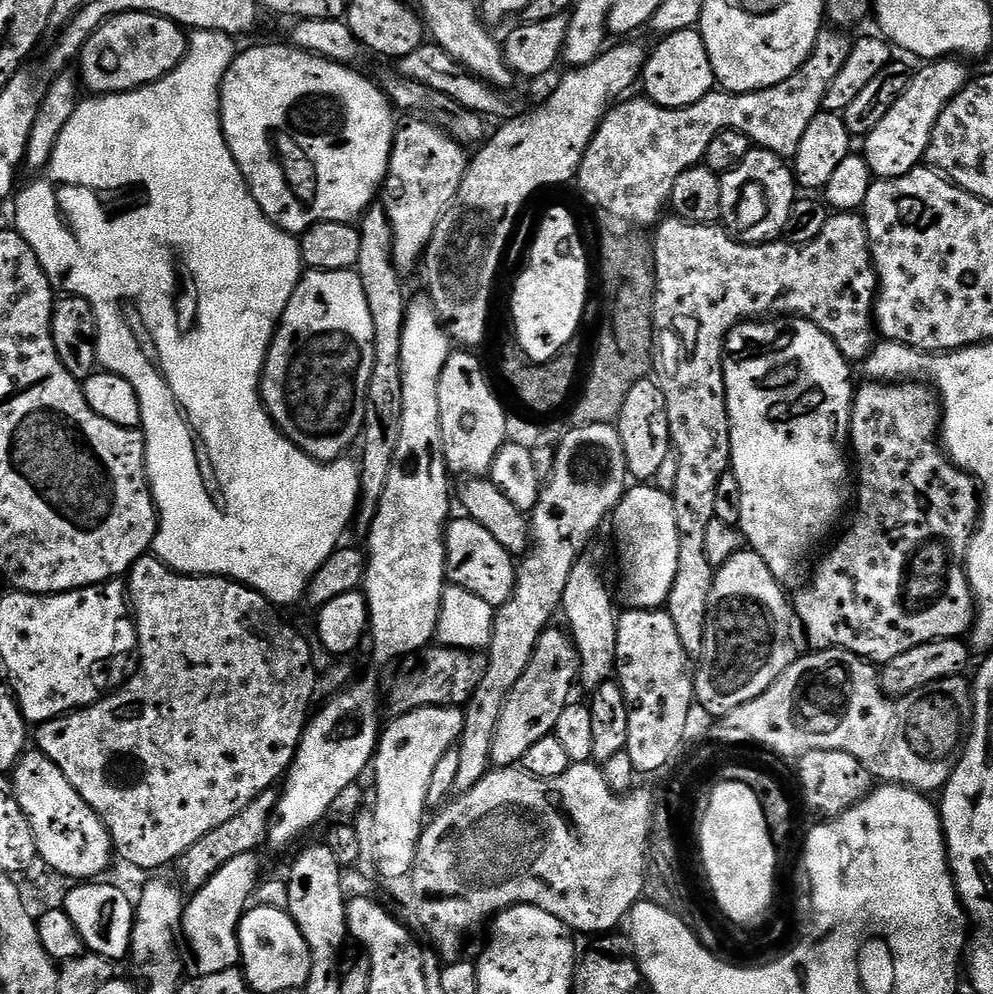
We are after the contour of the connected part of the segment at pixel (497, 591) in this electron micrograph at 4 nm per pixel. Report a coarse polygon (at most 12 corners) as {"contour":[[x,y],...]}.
{"contour":[[486,526],[444,530],[449,585],[494,609],[516,585],[513,557]]}

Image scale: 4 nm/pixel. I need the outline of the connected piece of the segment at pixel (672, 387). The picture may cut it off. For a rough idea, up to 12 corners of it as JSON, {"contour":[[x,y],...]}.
{"contour":[[863,215],[814,242],[655,225],[654,379],[678,478],[666,611],[704,645],[732,466],[724,340],[803,316],[874,352]]}

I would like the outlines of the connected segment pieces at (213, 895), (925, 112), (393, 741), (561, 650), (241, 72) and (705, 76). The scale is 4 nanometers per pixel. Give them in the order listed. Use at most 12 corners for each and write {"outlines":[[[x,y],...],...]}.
{"outlines":[[[256,852],[191,893],[182,936],[198,976],[241,963],[240,920],[260,884]],[[959,59],[917,67],[863,137],[876,180],[927,157],[938,114],[970,79]],[[464,714],[391,721],[376,771],[371,846],[379,879],[409,879],[430,778]],[[538,638],[494,734],[496,768],[555,733],[578,676],[576,645]],[[239,53],[220,125],[284,232],[351,224],[397,117],[355,67]],[[696,28],[669,32],[647,53],[642,88],[663,108],[713,91]]]}

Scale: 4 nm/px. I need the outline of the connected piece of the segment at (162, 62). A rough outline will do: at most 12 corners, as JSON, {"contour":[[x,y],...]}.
{"contour":[[110,18],[80,52],[92,94],[145,88],[182,62],[185,29]]}

